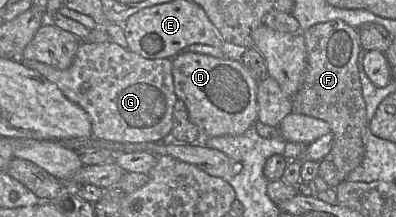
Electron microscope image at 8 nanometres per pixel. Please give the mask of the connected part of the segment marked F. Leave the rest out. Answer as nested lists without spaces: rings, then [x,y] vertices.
[[[331,20],[328,22],[318,23],[311,26],[309,29],[302,33],[305,47],[306,47],[306,67],[301,79],[300,86],[297,92],[291,97],[292,100],[292,107],[293,112],[310,116],[319,120],[322,120],[328,123],[331,133],[333,135],[332,139],[332,147],[328,154],[328,159],[333,163],[337,171],[338,181],[342,182],[346,180],[348,174],[353,171],[356,167],[360,165],[364,157],[364,145],[362,141],[363,132],[368,127],[368,122],[366,119],[366,109],[365,109],[365,102],[362,96],[361,84],[359,80],[359,73],[358,73],[358,54],[361,51],[361,46],[359,43],[359,35],[357,29],[353,28],[352,26],[346,24],[342,20]]]

